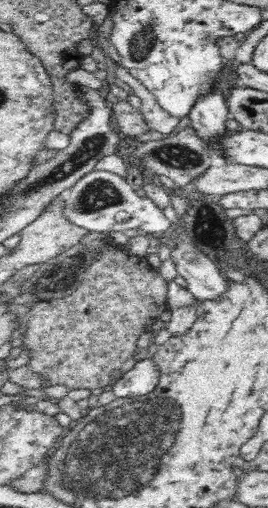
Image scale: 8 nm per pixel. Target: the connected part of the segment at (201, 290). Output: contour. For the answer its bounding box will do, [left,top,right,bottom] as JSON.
[171,238,230,301]

